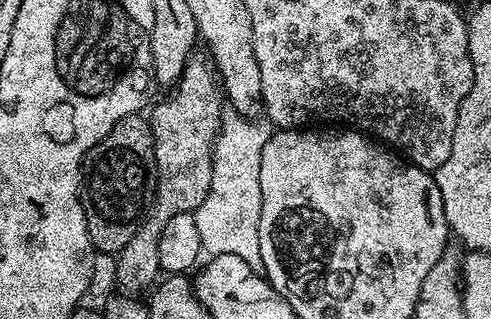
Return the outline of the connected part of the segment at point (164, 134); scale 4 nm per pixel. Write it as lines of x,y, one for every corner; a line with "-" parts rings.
199,50
188,56
183,77
175,81
168,92
171,93
149,115
157,170
155,203
151,205
141,226
137,226
137,234
133,234
133,238
129,238
127,245
117,254
116,260
119,261
115,264
115,280
127,294
146,293
160,279
159,244
165,222
177,214
194,212
201,206
201,202
205,202
211,181
215,139
219,137
219,126
225,115
221,81
206,51

